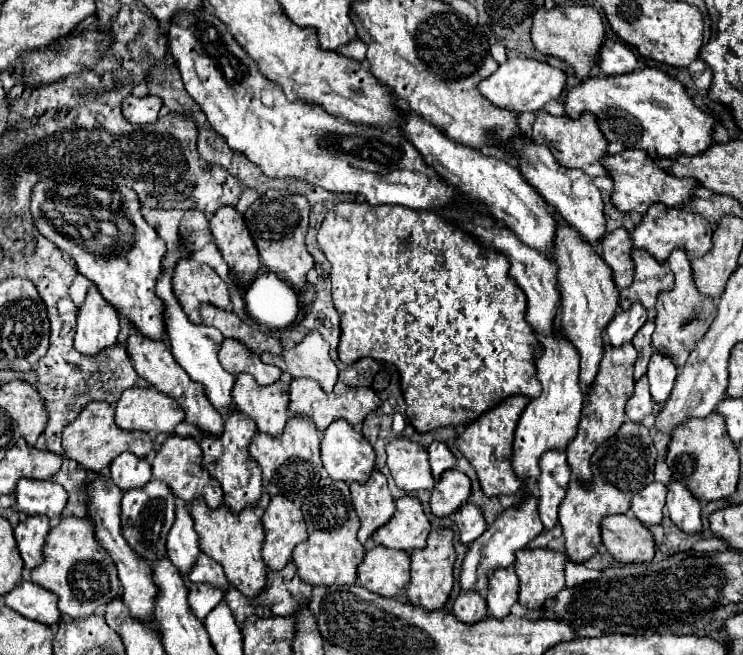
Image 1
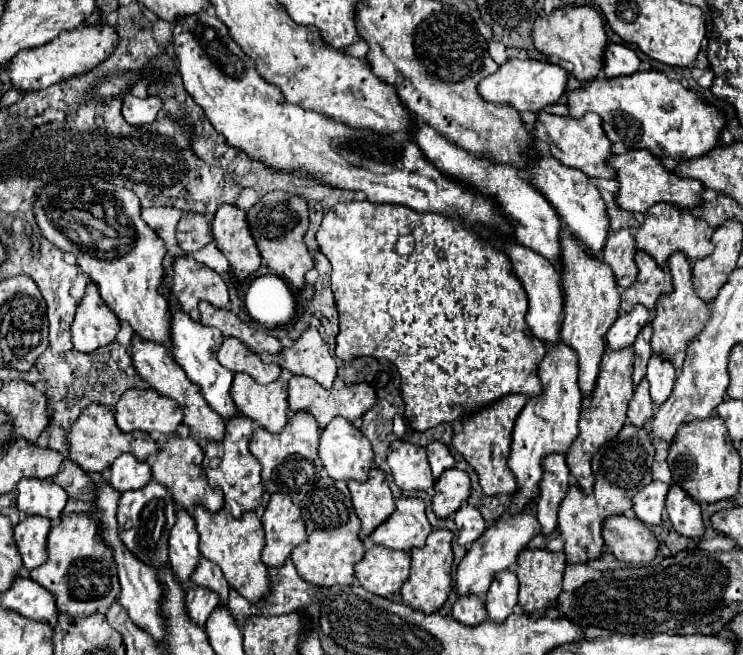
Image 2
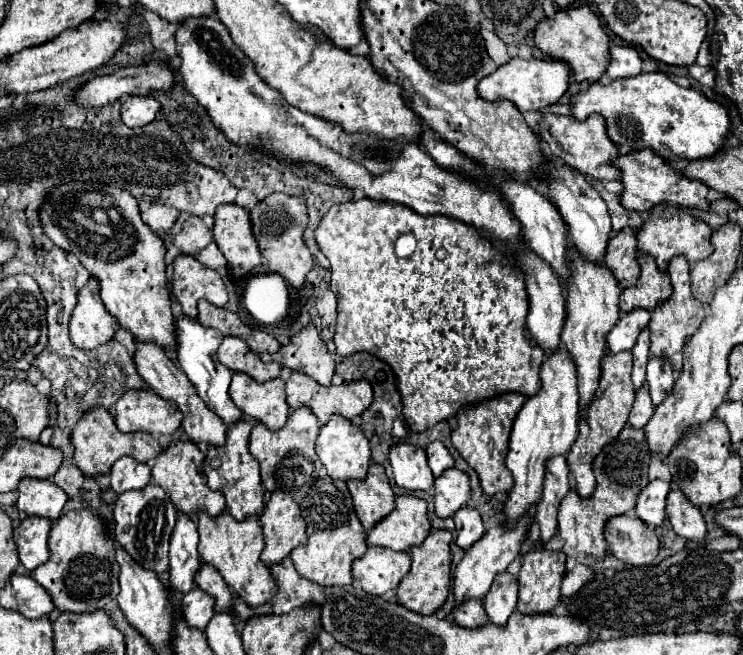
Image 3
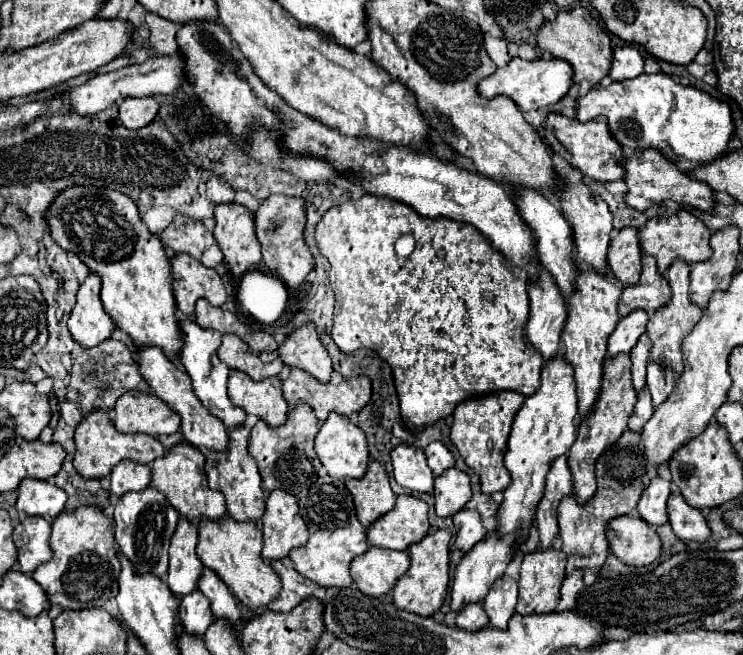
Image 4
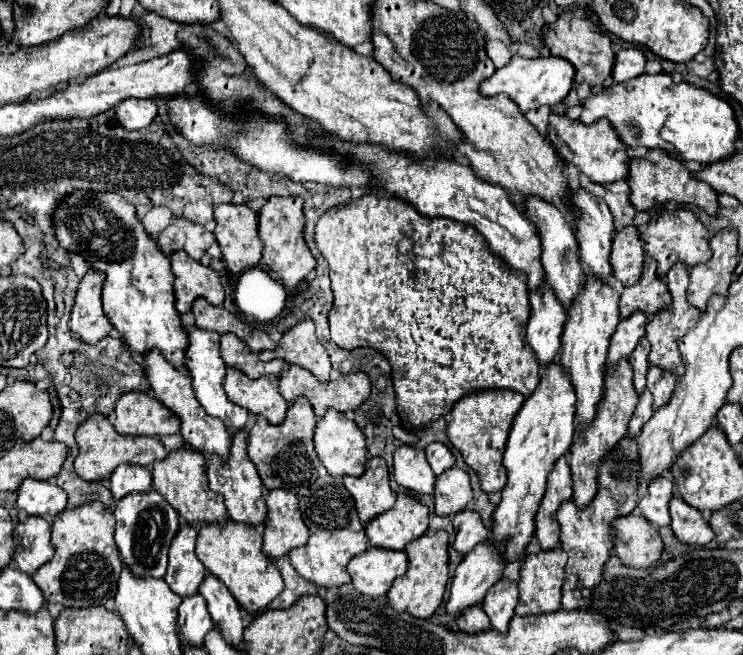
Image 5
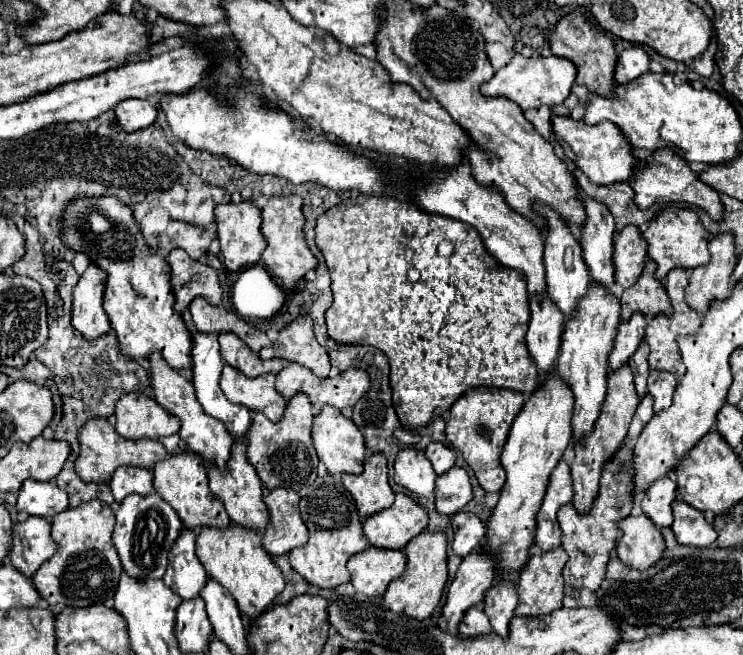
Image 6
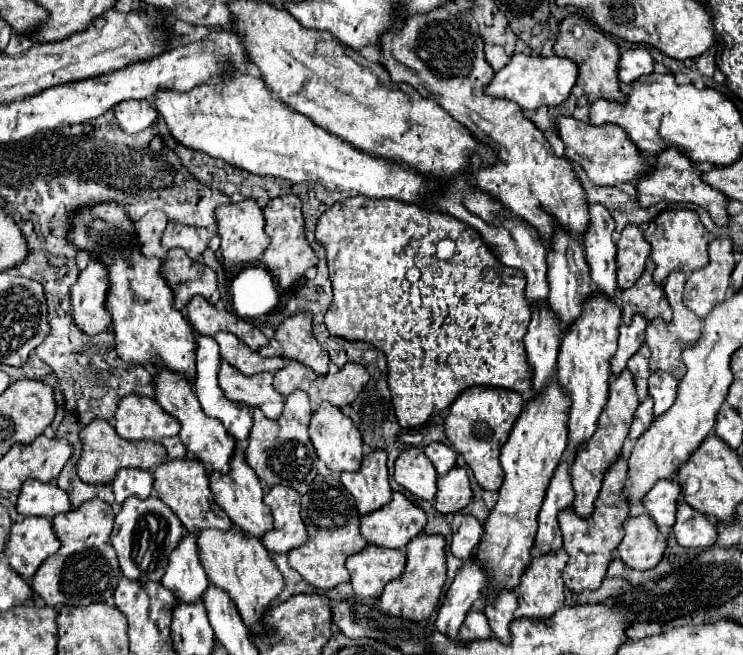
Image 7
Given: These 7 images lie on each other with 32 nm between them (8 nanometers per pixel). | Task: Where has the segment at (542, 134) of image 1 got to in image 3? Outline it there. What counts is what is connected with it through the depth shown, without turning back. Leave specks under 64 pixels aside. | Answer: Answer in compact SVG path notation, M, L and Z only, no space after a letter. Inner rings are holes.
M544 112L540 122L540 138L544 144L548 144L550 154L560 156L570 168L576 168L584 176L590 176L594 180L620 180L620 168L614 166L614 160L620 156L618 146L606 136L606 124L602 116L590 116L584 122L578 122L572 116L558 116Z

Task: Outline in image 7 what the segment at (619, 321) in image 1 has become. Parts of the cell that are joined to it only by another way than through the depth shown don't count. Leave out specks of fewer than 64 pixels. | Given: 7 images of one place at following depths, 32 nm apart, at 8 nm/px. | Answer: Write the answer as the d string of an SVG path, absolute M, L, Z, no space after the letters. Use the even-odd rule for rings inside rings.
M634 316L632 324L622 324L620 326L620 338L618 338L618 350L612 358L612 374L618 376L628 360L640 350L640 346L644 344L644 330L648 326L648 320L644 320L644 316Z

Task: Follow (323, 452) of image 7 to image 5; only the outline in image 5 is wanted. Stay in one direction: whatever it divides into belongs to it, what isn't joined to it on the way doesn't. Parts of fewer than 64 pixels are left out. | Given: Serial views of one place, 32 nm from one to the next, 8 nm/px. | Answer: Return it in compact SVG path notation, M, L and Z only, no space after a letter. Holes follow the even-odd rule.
M330 408L316 422L318 424L314 432L314 448L320 462L326 466L328 474L330 476L360 476L366 464L366 442L360 428L352 420L348 420L342 412L336 412L334 408Z

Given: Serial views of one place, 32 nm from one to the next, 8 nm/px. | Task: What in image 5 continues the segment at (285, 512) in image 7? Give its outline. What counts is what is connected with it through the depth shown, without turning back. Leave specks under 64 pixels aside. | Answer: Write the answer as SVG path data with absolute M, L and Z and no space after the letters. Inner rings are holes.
M272 490L266 498L268 518L264 530L262 552L270 558L280 558L292 548L308 542L308 528L298 510L298 498L288 490Z

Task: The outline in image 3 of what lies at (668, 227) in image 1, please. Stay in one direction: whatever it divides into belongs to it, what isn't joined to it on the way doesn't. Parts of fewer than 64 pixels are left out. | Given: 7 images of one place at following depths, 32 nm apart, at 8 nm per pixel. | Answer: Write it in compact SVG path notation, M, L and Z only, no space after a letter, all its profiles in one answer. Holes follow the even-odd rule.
M658 204L656 208L652 208L652 212L648 214L644 226L638 230L636 236L638 236L638 250L650 254L662 272L666 272L674 256L684 256L690 264L696 264L712 254L710 246L712 230L708 228L708 224L704 224L700 218L694 218L692 214L688 214L678 206Z

